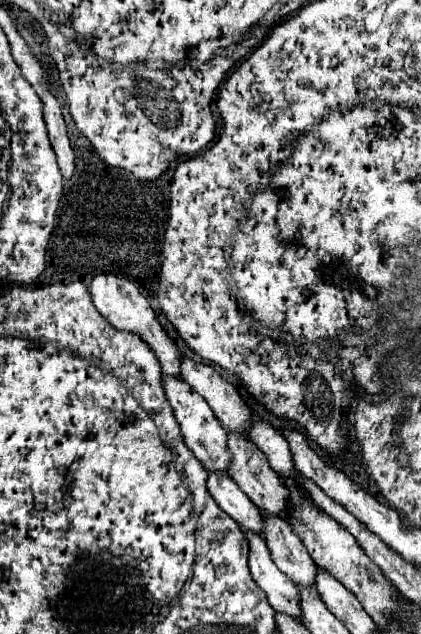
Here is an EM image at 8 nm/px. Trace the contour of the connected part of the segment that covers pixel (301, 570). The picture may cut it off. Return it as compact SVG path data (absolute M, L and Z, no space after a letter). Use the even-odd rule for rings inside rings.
M263 512L263 518L267 520L265 542L271 550L273 562L279 566L279 570L285 576L289 576L299 588L315 586L317 564L311 560L307 548L299 540L299 536L291 530L291 526L285 520L271 518L265 512Z

